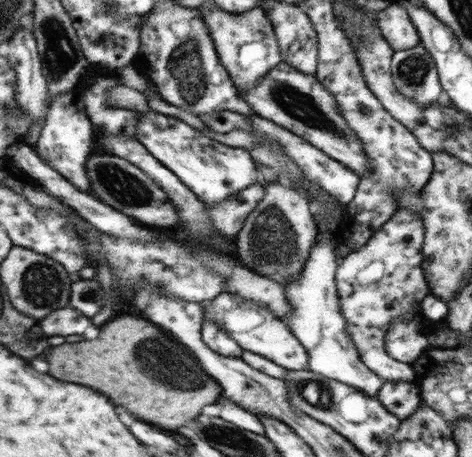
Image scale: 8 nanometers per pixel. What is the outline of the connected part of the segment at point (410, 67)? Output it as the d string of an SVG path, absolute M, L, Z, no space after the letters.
M421 42L407 50L393 51L390 75L395 89L418 105L435 103L442 90L434 60Z

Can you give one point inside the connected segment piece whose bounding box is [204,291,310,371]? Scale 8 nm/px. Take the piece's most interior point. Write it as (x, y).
(256, 329)

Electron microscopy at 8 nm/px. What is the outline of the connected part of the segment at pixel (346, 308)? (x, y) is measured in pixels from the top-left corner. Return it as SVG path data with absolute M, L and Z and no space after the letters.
M398 211L391 215L391 218L387 222L383 223L379 230L370 237L370 241L359 247L359 250L351 250L349 254L346 254L342 259L338 260L339 263L339 300L343 300L343 316L347 316L347 328L351 328L351 340L354 341L355 348L359 348L359 356L363 356L363 364L367 364L367 368L371 369L371 372L378 373L379 377L385 381L415 381L414 369L410 367L410 364L400 363L396 361L394 357L391 357L386 352L386 333L390 330L390 324L395 320L405 319L408 317L415 317L419 312L420 304L429 293L429 284L425 277L425 272L421 266L422 261L425 258L422 256L422 244L425 241L425 226L422 224L422 218L417 212Z

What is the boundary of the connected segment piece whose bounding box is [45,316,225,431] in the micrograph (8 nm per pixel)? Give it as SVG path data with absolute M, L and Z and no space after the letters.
M121 316L103 324L95 340L51 348L51 352L45 356L45 362L49 364L47 374L55 376L57 380L87 384L89 388L111 396L115 406L123 406L137 418L170 431L184 426L183 418L189 422L197 414L203 414L207 404L225 400L222 388L199 368L189 351L185 352L186 348L181 343L177 344L165 334L165 330L149 322Z

